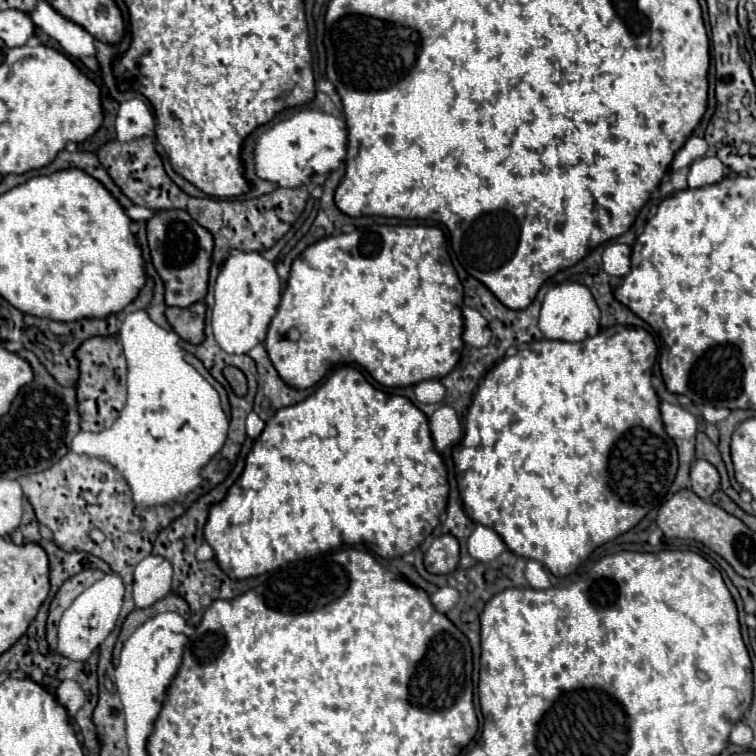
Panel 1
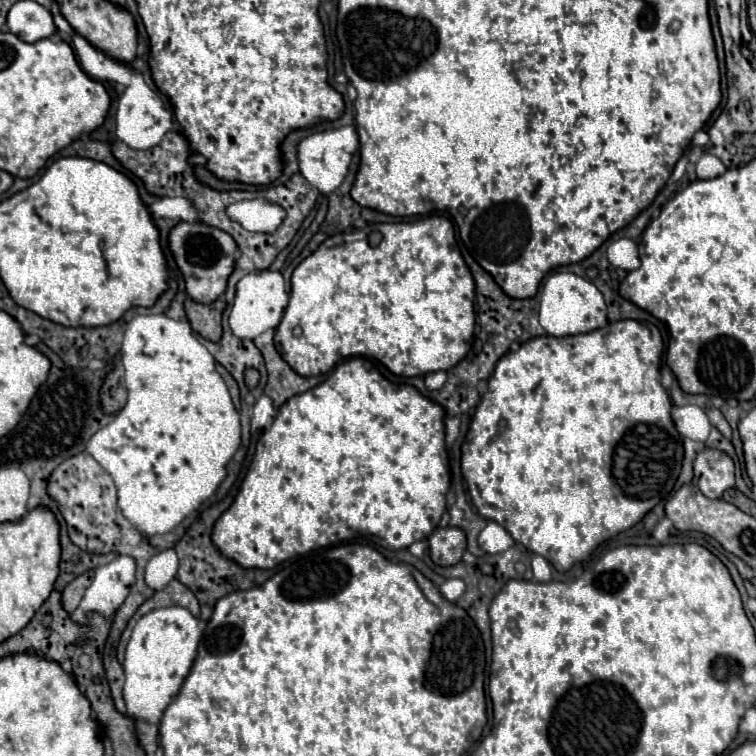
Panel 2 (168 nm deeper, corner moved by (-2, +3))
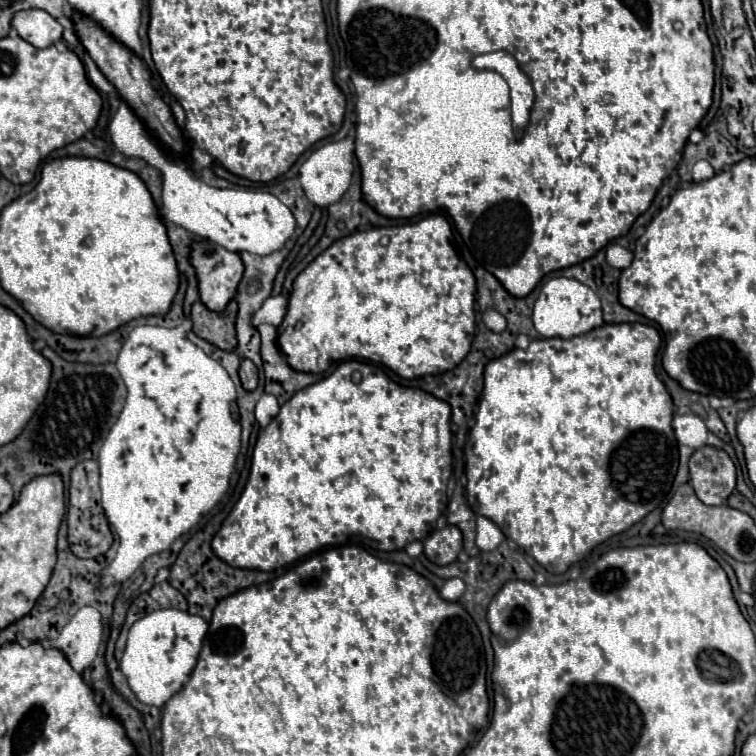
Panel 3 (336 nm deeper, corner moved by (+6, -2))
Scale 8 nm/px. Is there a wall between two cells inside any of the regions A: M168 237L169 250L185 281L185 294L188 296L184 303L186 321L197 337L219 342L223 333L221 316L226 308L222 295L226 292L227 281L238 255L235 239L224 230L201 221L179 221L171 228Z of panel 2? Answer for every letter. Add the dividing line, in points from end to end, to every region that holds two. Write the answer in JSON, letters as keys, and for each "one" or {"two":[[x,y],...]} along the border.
{"A":{"two":[[188,297],[205,304],[218,296],[221,297]]}}

